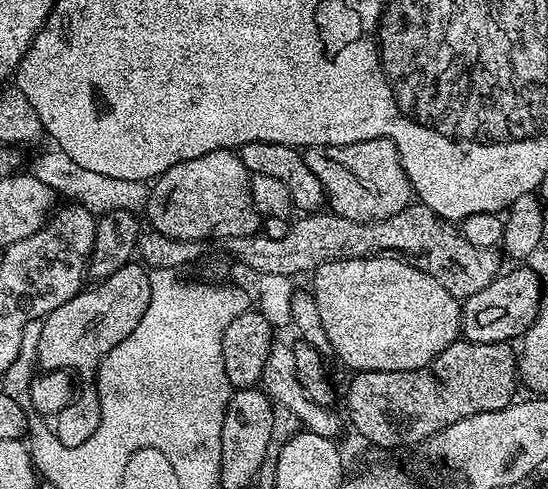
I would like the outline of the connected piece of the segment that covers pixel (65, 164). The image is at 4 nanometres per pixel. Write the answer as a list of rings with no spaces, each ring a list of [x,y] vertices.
[[[52,147],[49,148],[49,153],[44,153],[36,162],[33,163],[32,169],[30,169],[31,176],[37,177],[42,183],[46,183],[46,187],[53,189],[57,195],[64,199],[71,199],[73,202],[79,203],[84,206],[84,208],[91,211],[93,215],[104,215],[109,211],[116,211],[112,209],[140,209],[143,210],[148,204],[148,195],[150,192],[149,186],[143,181],[135,181],[134,179],[110,179],[106,175],[98,175],[98,171],[86,171],[86,167],[78,167],[78,163],[74,163],[74,159],[70,159],[70,155],[66,155],[62,150]]]

